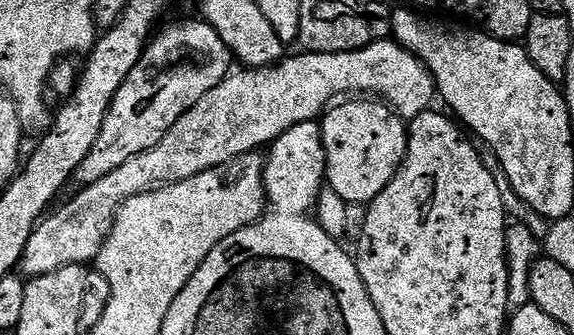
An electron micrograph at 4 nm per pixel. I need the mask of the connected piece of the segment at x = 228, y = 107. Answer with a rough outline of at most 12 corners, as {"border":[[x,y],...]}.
{"border":[[393,40],[227,74],[160,144],[81,187],[24,248],[93,263],[119,208],[261,151],[343,96],[436,102]]}

